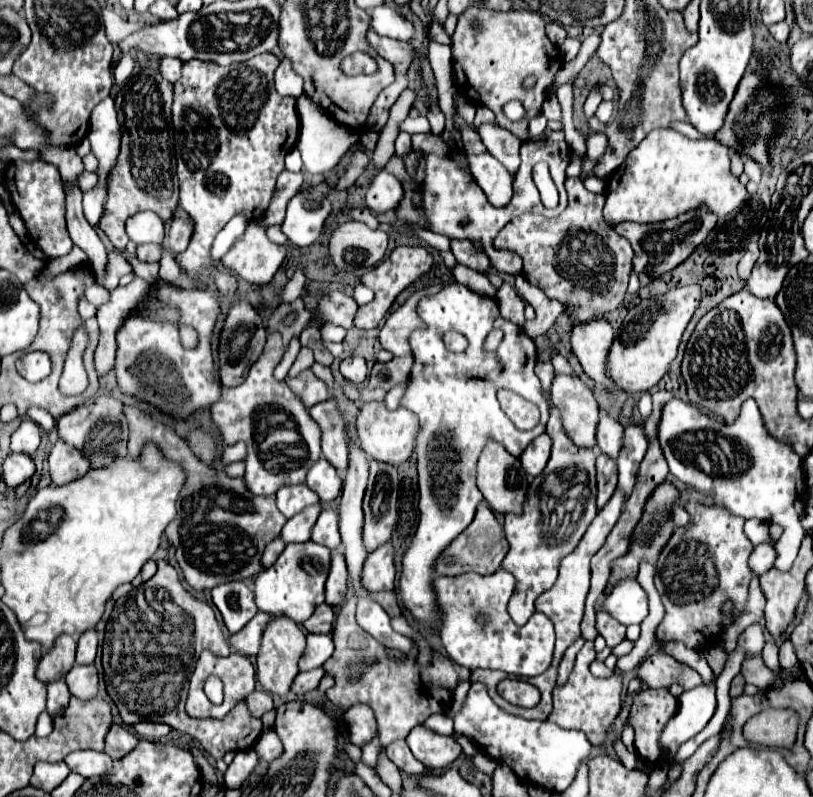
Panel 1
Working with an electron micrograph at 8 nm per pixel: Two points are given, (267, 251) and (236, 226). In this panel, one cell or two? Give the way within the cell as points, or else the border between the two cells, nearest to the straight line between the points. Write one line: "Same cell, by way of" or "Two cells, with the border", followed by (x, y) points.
Two cells, with the border (217, 263), (232, 247), (232, 244), (244, 234), (250, 221)

